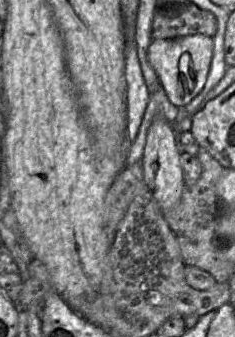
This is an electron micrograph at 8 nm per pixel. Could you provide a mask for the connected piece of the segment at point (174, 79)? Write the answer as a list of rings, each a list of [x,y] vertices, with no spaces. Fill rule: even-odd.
[[[203,34],[152,41],[148,48],[148,60],[172,104],[185,106],[203,89],[211,67],[213,50],[213,37]]]

